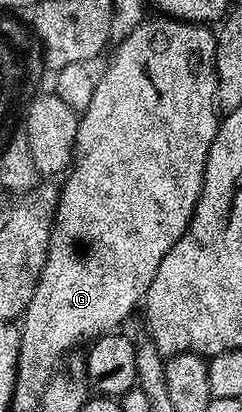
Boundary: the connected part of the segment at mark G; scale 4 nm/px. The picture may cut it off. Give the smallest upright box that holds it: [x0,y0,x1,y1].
[16,16,219,395]

